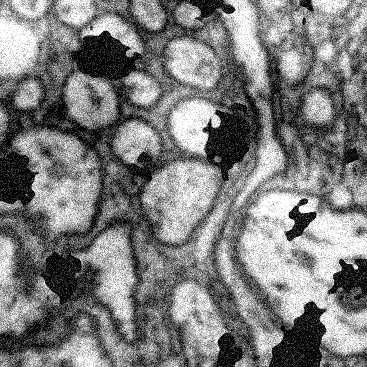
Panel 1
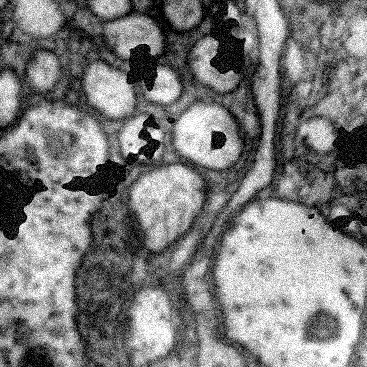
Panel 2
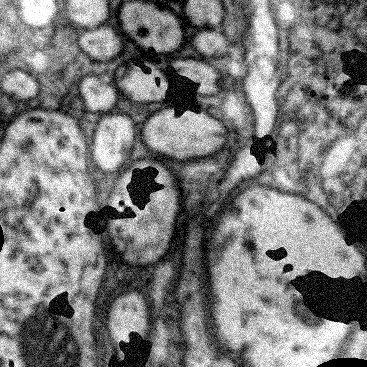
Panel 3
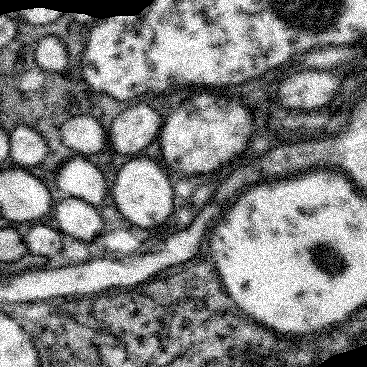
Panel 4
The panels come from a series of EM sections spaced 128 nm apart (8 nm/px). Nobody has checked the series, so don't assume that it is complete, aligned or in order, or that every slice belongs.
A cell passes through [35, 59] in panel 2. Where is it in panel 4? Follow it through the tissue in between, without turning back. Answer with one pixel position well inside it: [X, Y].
[50, 53]

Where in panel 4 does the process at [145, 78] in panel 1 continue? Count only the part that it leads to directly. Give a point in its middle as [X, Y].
[78, 178]

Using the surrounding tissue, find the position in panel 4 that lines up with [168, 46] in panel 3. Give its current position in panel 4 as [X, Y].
[39, 209]

